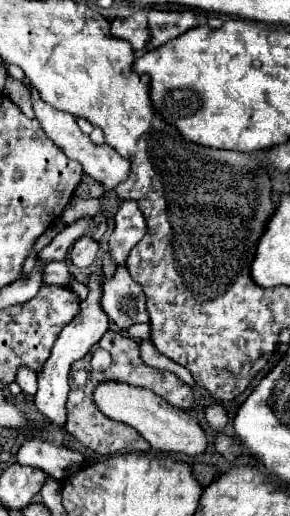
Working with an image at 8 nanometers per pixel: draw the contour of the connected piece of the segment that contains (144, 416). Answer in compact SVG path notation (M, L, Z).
M104 382L94 390L94 402L112 420L120 420L132 428L136 428L156 452L166 454L182 454L182 456L202 456L208 448L208 438L200 424L188 416L184 410L170 406L160 396L156 396L148 388L136 388L122 382Z

